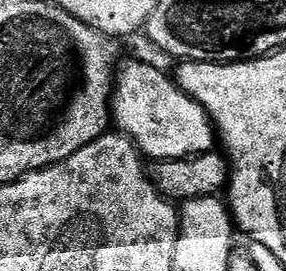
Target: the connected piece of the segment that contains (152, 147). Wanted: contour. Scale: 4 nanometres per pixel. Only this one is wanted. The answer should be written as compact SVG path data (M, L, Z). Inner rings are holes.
M129 60L123 64L115 72L111 120L116 131L136 144L142 157L160 162L214 151L213 121L204 106L183 91L170 73L168 76L155 65L144 64L141 60Z

